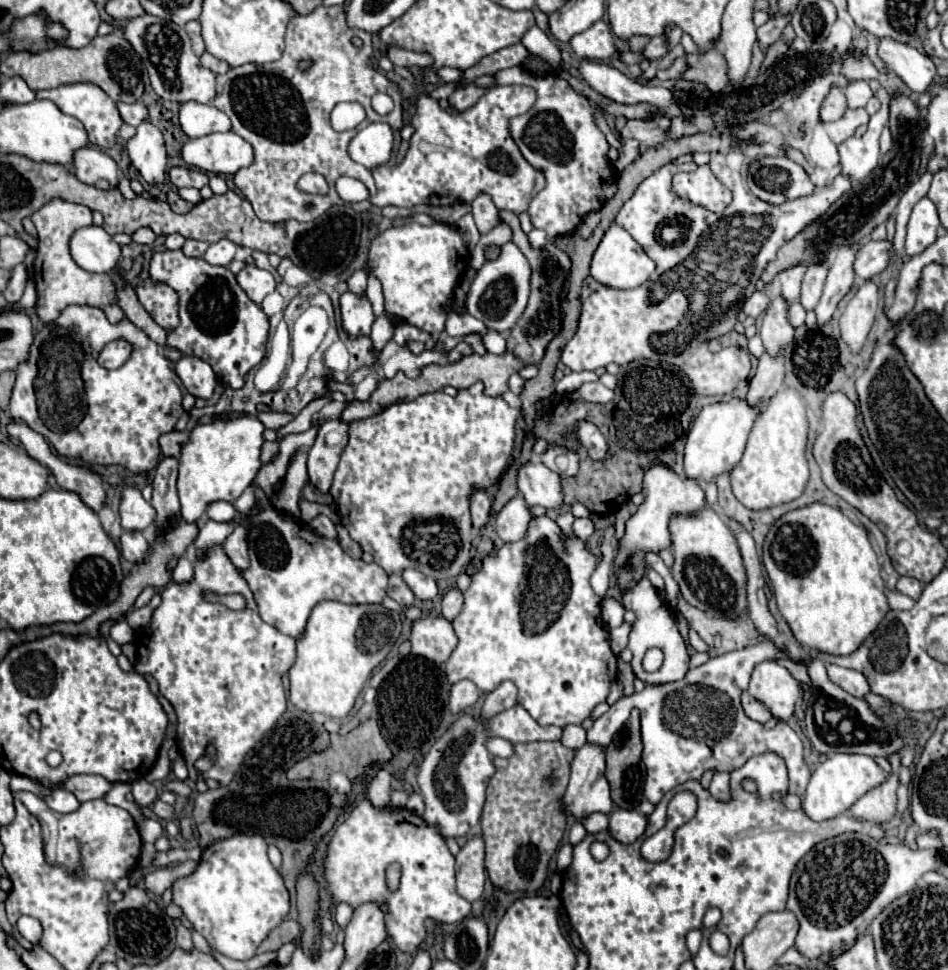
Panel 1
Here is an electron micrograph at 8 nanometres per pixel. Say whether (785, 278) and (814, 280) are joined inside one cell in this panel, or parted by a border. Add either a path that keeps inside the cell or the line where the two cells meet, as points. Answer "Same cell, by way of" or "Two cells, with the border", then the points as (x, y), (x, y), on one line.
Two cells, with the border (799, 302), (801, 296), (801, 285), (807, 267)

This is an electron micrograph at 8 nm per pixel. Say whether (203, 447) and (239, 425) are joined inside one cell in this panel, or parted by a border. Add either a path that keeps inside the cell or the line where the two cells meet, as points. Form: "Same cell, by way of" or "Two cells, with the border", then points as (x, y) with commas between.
Same cell, by way of (206, 450)

